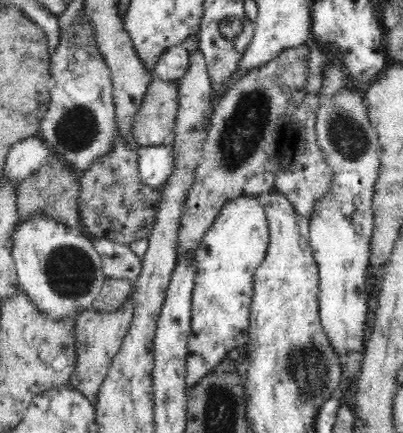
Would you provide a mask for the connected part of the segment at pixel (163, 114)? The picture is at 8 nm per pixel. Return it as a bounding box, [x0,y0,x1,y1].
[132,79,178,145]

